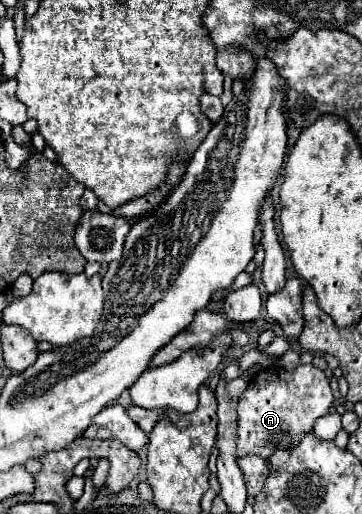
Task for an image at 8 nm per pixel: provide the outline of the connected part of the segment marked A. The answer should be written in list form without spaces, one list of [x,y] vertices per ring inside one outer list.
[[[301,364],[293,372],[283,368],[259,370],[249,382],[239,404],[239,428],[237,428],[237,456],[257,454],[269,458],[275,450],[289,448],[299,442],[301,434],[309,432],[317,418],[329,412],[333,404],[333,392],[329,378],[313,364]]]

